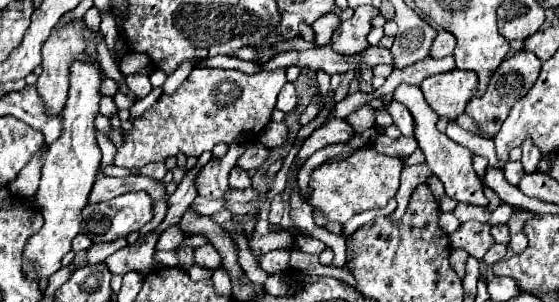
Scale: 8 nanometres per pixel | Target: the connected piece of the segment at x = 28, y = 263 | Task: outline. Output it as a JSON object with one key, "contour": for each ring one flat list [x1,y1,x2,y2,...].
{"contour":[[85,28,89,54,93,56,91,62,83,64,77,62,71,66,71,88,69,100,63,110,63,134,55,140,47,150,45,164,41,168,41,182,37,188,37,204,45,218,39,232,35,232,23,250,23,274,27,278,49,278,61,268,63,256,71,250,71,240,81,232,81,210,87,204,91,186,95,182,99,164,101,164,101,150,95,140,95,116,99,114,99,86,101,86,101,68,95,54,95,42,91,30]]}

